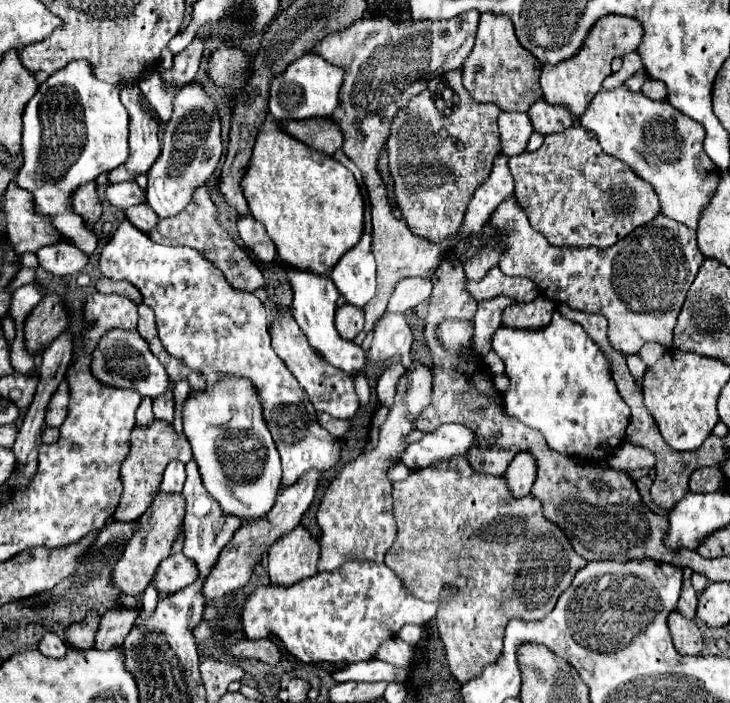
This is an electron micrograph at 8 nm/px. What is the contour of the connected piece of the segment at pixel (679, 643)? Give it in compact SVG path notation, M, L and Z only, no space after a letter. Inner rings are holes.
M679 611L669 615L669 629L673 635L673 645L679 655L699 655L703 649L703 637L695 621L685 619Z

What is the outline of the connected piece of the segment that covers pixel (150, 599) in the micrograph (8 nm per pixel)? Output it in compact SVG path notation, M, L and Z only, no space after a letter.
M149 585L149 587L145 589L141 601L143 601L143 605L145 605L145 615L151 615L153 609L155 609L155 605L157 605L157 601L159 601L159 593Z

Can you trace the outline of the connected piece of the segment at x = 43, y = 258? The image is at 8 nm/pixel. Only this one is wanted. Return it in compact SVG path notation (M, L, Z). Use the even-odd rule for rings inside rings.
M57 241L53 245L47 245L35 255L39 259L39 265L53 275L79 273L87 265L87 255L83 255L75 245L67 241Z

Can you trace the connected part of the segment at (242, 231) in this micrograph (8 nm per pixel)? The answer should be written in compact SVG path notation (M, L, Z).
M253 215L239 217L237 229L247 249L251 249L259 261L271 263L275 259L275 245L269 239L269 235L265 233L265 227L257 219L253 219Z

